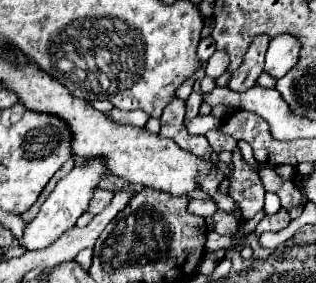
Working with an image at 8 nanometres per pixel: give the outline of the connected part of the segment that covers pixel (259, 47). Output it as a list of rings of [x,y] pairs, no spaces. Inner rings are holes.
[[[257,34],[257,38],[249,46],[249,52],[245,54],[243,64],[231,76],[231,82],[229,82],[231,90],[245,92],[257,84],[257,78],[263,74],[263,58],[267,52],[267,44],[269,44],[269,38],[265,34]]]

